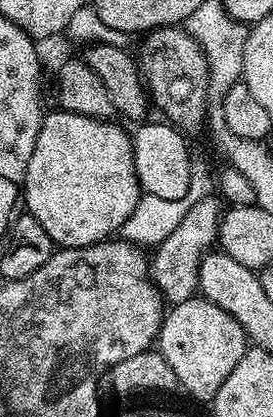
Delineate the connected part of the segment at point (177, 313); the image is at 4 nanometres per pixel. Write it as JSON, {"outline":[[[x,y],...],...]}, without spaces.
{"outline":[[[194,296],[185,302],[176,303],[173,310],[161,319],[161,333],[157,335],[156,345],[171,364],[175,372],[177,386],[185,389],[193,398],[211,400],[223,388],[223,380],[231,376],[235,364],[243,360],[247,349],[247,339],[239,320],[223,308],[211,304],[205,298]]]}

